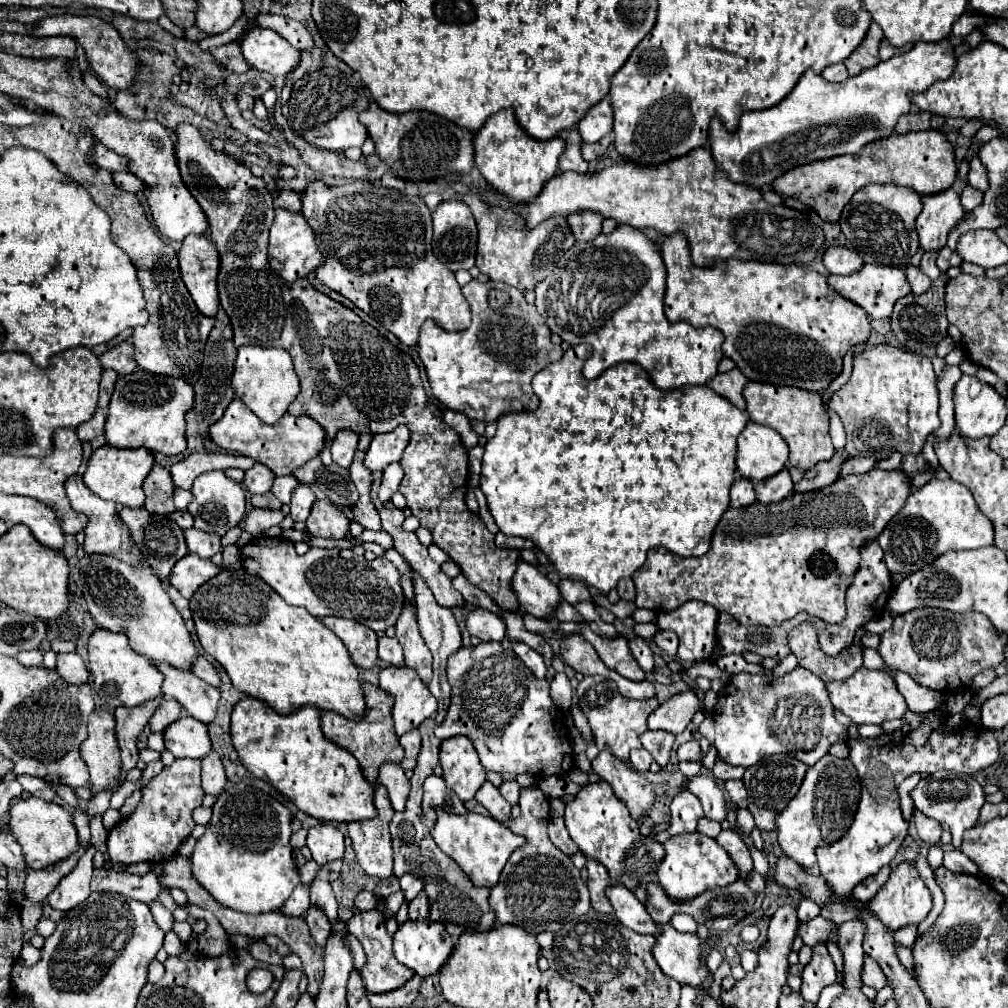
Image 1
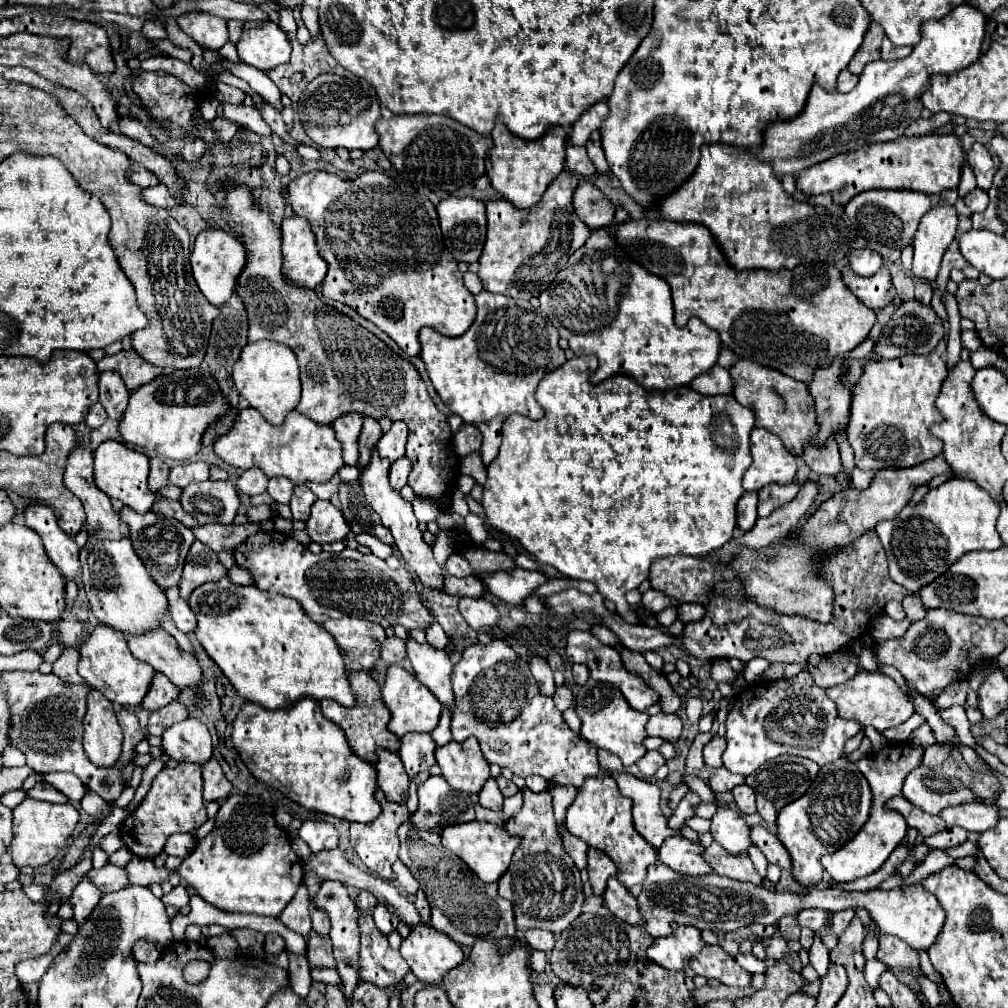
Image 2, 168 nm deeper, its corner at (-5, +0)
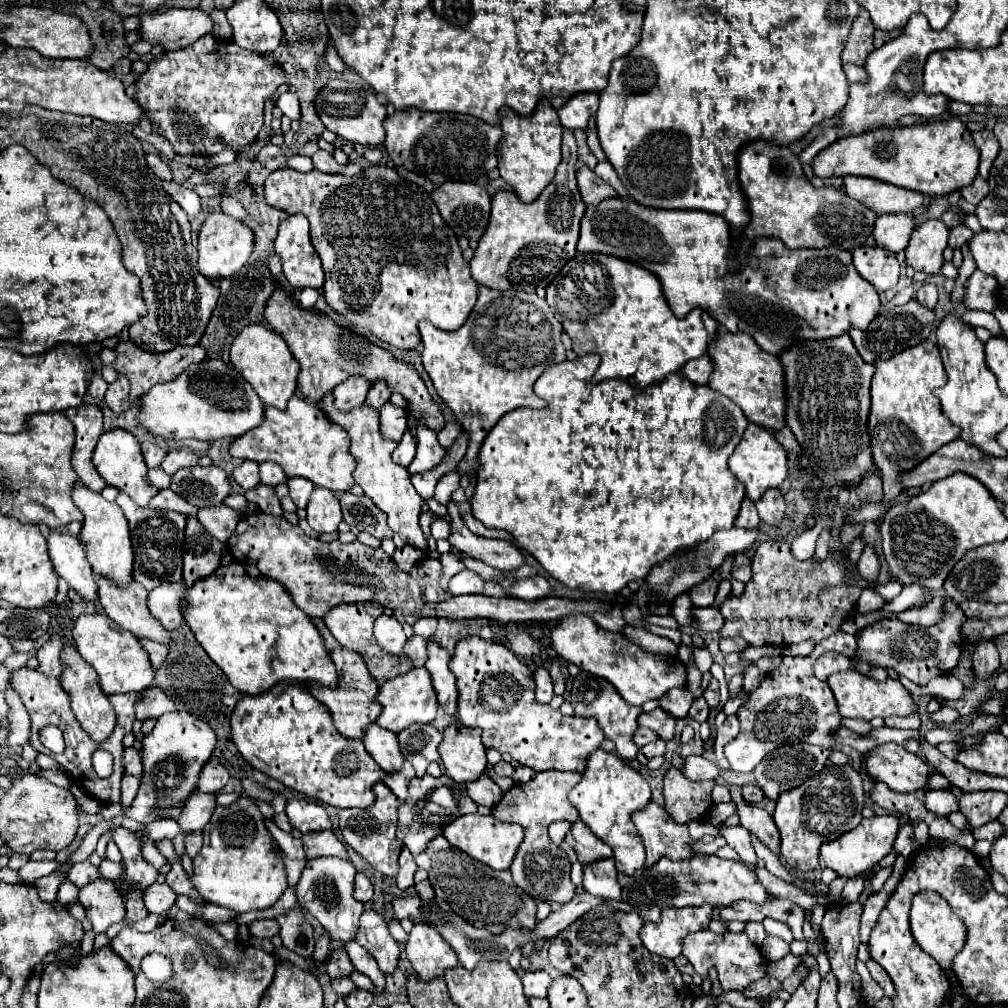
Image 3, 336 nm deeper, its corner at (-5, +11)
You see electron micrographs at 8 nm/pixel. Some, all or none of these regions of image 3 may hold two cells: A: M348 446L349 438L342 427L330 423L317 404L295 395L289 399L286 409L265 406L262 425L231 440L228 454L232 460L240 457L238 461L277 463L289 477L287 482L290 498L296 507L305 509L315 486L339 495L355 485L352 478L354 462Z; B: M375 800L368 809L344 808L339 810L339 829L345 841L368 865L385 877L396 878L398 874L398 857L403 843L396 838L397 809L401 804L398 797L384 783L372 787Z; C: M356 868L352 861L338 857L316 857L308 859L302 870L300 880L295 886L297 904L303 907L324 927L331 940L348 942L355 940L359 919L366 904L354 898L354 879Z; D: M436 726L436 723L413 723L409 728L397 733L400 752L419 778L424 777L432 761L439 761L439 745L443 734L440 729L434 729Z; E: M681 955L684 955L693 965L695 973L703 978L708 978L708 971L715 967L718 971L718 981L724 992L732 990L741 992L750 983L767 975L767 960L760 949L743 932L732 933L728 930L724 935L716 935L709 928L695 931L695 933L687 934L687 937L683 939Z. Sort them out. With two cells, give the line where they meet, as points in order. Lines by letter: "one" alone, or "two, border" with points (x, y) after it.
A: two, border (289, 478), (297, 475), (304, 476), (314, 486)
B: one
C: one
D: one
E: one

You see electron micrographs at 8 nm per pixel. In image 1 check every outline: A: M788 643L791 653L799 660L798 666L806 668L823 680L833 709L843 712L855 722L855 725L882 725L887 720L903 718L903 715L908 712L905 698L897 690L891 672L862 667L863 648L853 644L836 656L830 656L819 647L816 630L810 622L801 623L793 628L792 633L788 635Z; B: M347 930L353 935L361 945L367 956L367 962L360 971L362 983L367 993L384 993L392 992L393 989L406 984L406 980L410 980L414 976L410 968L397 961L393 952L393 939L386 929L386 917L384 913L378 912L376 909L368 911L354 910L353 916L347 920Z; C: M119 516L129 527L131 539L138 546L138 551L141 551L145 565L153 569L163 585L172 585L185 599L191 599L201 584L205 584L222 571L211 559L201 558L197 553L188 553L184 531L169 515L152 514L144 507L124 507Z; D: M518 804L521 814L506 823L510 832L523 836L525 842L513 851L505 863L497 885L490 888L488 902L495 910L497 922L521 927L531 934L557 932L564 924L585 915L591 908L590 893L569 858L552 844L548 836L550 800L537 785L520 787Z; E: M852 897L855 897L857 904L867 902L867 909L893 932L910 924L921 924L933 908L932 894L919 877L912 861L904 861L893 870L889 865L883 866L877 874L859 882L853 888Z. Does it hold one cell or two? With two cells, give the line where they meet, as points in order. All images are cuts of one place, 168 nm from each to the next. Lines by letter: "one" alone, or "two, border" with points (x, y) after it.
A: two, border (862, 667), (859, 667), (845, 679), (830, 681), (826, 685)
B: one
C: two, border (187, 553), (172, 567), (169, 575), (170, 584)
D: one
E: two, border (891, 869), (885, 882), (867, 902)

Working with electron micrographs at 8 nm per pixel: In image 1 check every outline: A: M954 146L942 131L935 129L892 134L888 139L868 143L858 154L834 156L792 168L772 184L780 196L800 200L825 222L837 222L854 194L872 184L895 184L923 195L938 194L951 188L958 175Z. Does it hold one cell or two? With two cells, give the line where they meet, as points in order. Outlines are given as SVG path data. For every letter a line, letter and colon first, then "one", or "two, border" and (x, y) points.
A: one

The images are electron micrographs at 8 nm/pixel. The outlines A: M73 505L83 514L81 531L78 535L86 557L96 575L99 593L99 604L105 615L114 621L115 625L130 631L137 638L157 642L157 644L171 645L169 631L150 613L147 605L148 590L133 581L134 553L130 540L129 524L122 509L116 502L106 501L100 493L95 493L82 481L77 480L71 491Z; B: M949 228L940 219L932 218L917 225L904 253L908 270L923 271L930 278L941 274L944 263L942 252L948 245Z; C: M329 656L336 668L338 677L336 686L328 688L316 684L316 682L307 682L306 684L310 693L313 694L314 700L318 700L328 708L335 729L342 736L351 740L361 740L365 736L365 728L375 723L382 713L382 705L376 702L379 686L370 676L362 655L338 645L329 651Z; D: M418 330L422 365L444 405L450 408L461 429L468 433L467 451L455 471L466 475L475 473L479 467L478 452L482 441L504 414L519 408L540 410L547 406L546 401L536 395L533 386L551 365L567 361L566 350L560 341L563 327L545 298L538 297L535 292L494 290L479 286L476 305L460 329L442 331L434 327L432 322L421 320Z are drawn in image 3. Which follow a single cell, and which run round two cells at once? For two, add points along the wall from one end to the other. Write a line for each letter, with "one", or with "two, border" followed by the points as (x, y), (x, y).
A: two, border (96, 576), (103, 575), (118, 584), (132, 581)
B: one
C: one
D: one

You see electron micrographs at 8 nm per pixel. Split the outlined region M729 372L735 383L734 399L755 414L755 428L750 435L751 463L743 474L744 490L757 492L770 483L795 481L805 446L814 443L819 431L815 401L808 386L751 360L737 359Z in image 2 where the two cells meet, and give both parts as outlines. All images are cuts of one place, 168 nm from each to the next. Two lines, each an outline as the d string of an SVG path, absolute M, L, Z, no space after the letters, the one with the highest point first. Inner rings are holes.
M737 359L729 372L735 383L734 399L754 412L755 427L778 436L790 454L801 458L805 446L814 443L819 431L815 401L808 386L751 360Z
M755 427L750 435L751 463L743 474L747 492L761 491L770 483L788 484L795 481L800 458L786 450L786 445L772 432Z

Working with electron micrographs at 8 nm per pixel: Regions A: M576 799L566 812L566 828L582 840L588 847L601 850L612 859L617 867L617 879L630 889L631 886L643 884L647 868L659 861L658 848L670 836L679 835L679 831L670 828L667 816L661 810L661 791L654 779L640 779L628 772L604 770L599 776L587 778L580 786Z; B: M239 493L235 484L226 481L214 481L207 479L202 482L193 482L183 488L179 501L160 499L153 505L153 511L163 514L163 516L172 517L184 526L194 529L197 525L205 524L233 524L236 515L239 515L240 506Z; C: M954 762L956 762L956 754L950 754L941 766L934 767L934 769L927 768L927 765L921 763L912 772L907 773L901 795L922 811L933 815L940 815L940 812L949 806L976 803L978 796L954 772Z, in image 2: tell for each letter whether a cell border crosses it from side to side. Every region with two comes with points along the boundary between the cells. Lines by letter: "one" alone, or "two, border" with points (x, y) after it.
A: two, border (602, 774), (608, 774), (615, 781), (618, 790), (631, 801), (633, 826), (657, 849)
B: two, border (179, 501), (180, 505), (197, 524)
C: one

